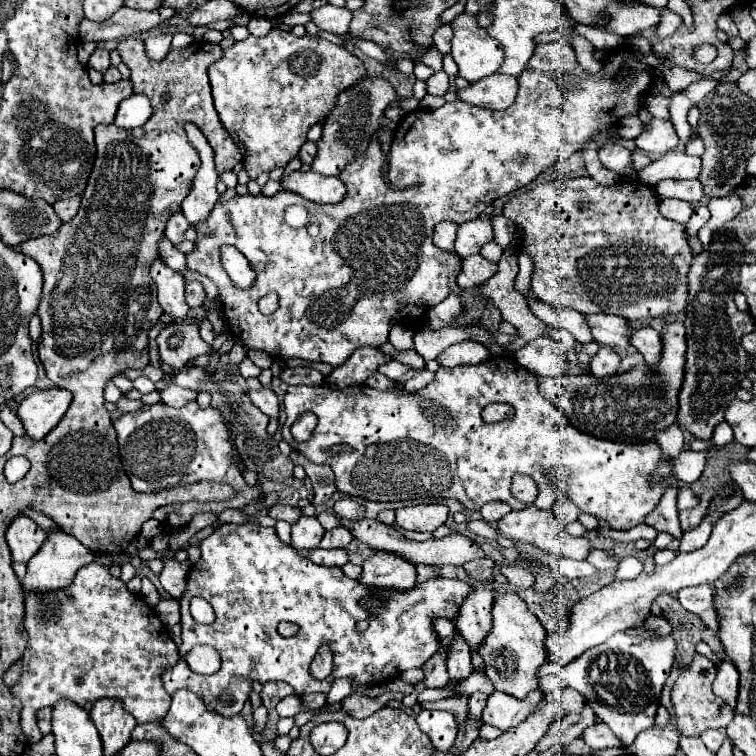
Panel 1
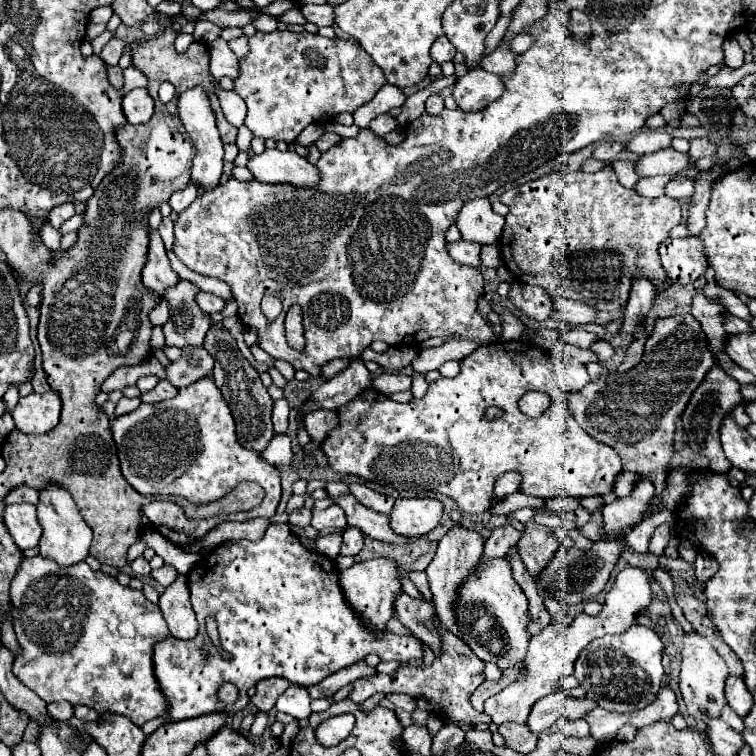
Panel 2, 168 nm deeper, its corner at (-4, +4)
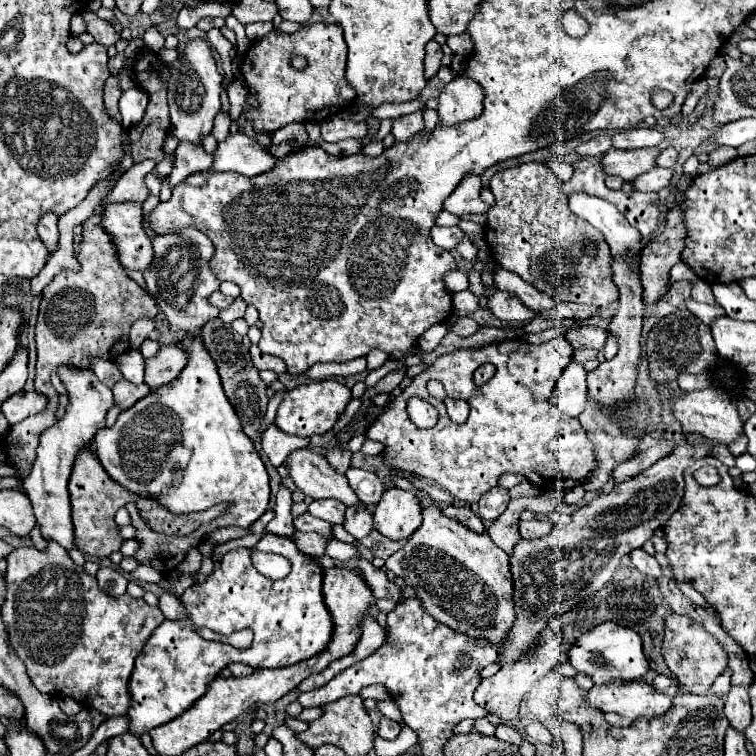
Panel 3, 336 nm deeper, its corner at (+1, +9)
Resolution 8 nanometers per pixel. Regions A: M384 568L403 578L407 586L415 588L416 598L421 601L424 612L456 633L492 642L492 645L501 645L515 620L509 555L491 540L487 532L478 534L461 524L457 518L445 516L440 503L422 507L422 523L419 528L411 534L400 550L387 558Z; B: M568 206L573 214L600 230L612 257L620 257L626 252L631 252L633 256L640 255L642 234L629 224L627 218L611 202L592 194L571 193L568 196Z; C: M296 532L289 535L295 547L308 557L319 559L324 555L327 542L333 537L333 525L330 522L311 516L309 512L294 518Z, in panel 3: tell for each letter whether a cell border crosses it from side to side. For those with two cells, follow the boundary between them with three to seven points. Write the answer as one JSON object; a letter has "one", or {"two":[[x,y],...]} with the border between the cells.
{"A":"one","B":"one","C":{"two":[[296,531],[315,532],[327,540]]}}

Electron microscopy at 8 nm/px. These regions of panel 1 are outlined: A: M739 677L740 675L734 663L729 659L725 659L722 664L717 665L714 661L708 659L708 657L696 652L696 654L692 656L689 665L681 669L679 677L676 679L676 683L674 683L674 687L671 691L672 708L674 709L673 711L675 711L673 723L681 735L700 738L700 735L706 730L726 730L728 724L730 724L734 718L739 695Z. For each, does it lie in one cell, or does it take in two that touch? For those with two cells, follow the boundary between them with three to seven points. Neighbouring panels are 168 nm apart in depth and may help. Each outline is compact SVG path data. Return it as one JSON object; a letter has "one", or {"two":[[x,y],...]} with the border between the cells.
{"A":{"two":[[719,665],[712,684],[712,690],[734,708]]}}

